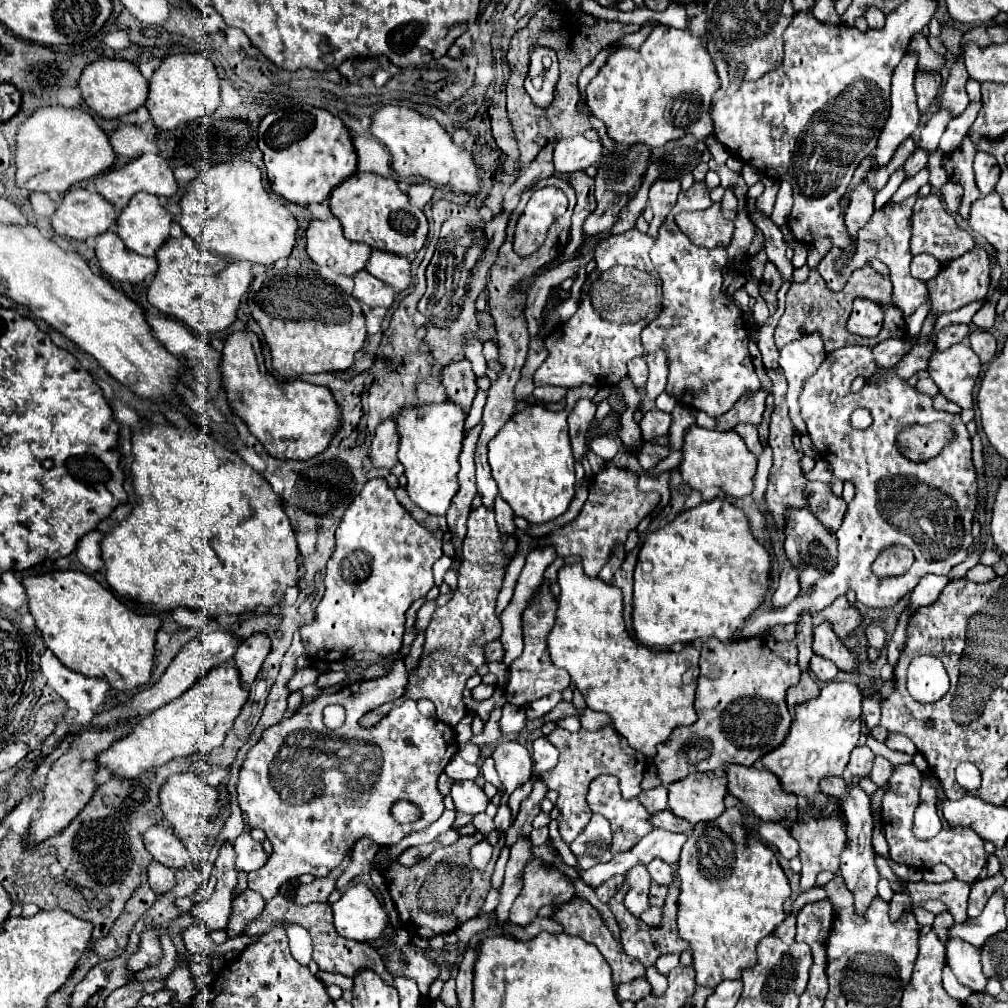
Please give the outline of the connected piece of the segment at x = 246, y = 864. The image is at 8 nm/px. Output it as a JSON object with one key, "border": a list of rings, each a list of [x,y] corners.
{"border":[[[247,832],[241,834],[235,842],[233,842],[233,850],[237,854],[235,858],[235,866],[237,870],[243,872],[251,872],[261,868],[267,862],[267,856],[263,852],[263,846],[259,842],[255,842]]]}

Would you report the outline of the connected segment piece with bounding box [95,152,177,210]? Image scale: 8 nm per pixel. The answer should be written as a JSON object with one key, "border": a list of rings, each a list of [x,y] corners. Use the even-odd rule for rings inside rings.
{"border":[[[143,154],[135,160],[131,160],[129,164],[121,166],[121,168],[115,168],[115,170],[109,170],[107,174],[99,174],[95,178],[95,190],[107,198],[113,206],[117,206],[119,210],[127,206],[127,202],[131,200],[133,194],[137,192],[149,192],[149,194],[155,194],[155,196],[173,196],[177,192],[177,182],[175,182],[175,176],[173,176],[173,170],[169,168],[169,164],[159,156],[159,154]]]}

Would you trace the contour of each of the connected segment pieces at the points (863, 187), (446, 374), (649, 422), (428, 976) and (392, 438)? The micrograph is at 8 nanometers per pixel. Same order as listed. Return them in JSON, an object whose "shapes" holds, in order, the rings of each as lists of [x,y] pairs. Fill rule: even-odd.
{"shapes":[[[[859,184],[851,194],[851,204],[845,212],[845,226],[853,240],[857,238],[857,230],[867,224],[873,214],[873,190],[867,184]]],[[[461,360],[455,364],[449,364],[441,372],[441,384],[447,390],[447,400],[455,402],[457,406],[463,406],[463,412],[469,414],[473,398],[477,394],[477,378],[471,370],[469,360]]],[[[657,408],[645,412],[639,422],[641,442],[655,442],[657,438],[665,436],[669,432],[669,424],[671,424],[671,414],[661,412]]],[[[413,944],[403,946],[403,956],[407,960],[407,968],[405,968],[405,976],[415,980],[419,984],[419,990],[423,996],[427,996],[429,992],[429,984],[437,978],[439,970],[437,966]]],[[[389,418],[377,426],[377,432],[373,436],[369,450],[371,464],[375,468],[391,470],[397,464],[397,446],[399,446],[399,434],[393,418]]]]}

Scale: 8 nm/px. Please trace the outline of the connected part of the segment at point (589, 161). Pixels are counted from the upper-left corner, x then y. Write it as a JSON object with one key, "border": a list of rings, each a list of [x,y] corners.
{"border":[[[583,136],[563,138],[555,144],[553,150],[553,162],[559,174],[573,174],[585,170],[595,162],[599,162],[599,158],[601,158],[601,144],[597,140],[591,142]]]}

